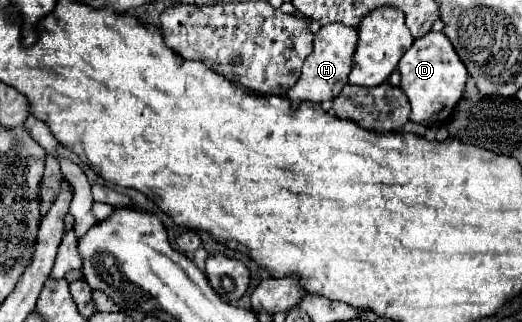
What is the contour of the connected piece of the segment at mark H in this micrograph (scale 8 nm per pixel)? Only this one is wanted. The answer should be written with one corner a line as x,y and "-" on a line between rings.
328,23
328,25
320,27
318,33
314,33
314,49
302,65
302,75
300,75
298,83
294,87
290,87
286,93
286,97
290,99
294,109
300,105
300,101
322,103
322,101
330,101
340,95
342,87
348,83
352,53
354,53
356,41
358,41
356,37
358,37
356,29
348,27
344,23

